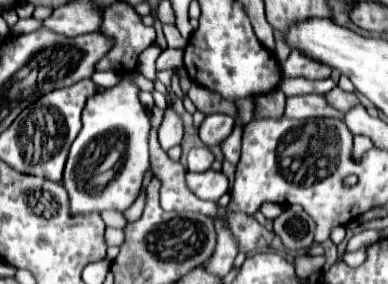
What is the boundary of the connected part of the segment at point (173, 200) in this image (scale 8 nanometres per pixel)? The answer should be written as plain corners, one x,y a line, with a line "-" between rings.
157,130
149,132
149,150
151,150
151,170
161,184
161,208
165,212
201,212
209,218
217,216
217,202
201,200
187,188
185,168
181,162
173,162
167,152
159,146

